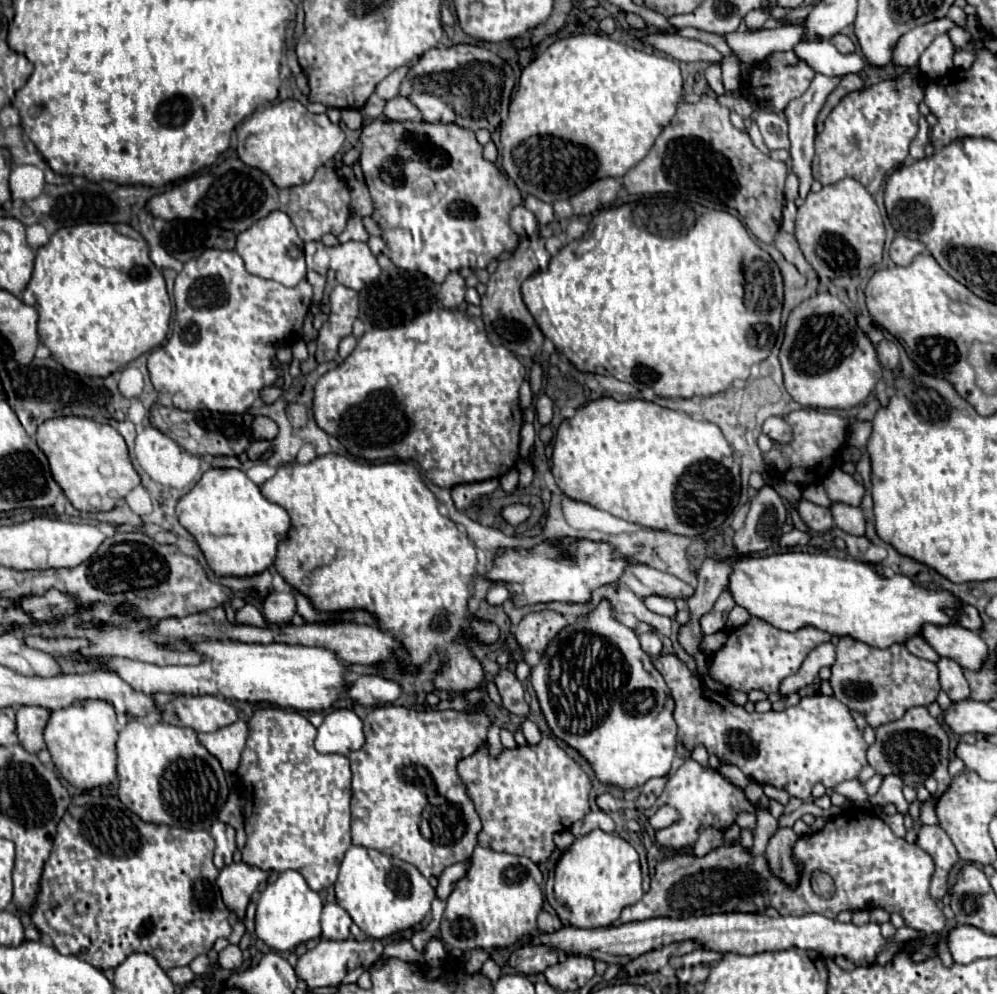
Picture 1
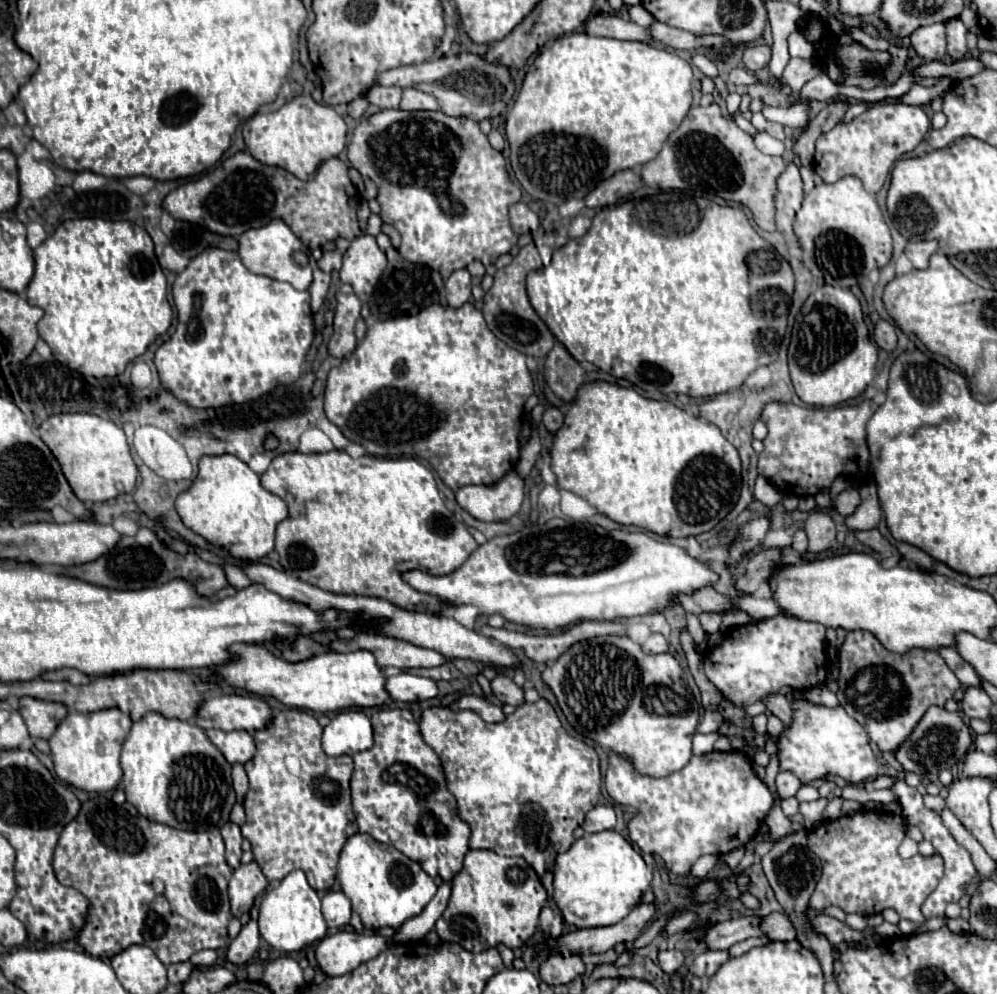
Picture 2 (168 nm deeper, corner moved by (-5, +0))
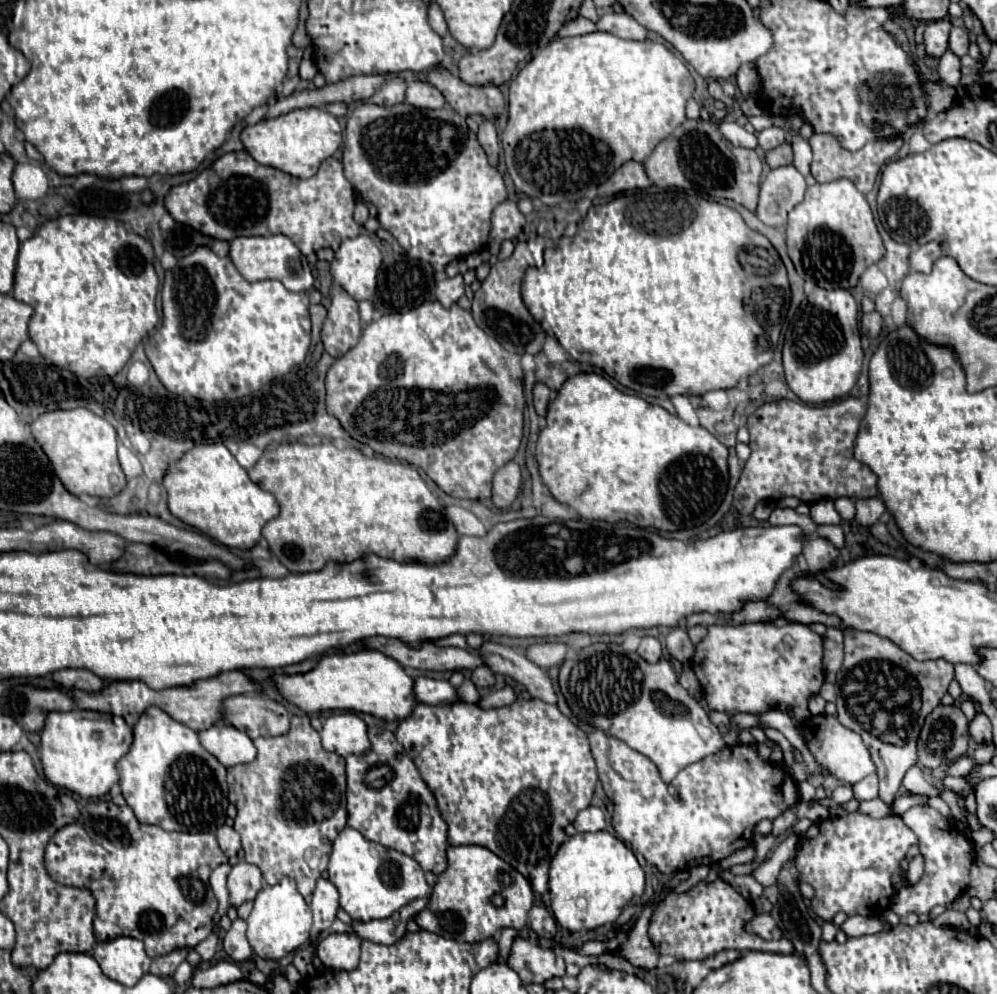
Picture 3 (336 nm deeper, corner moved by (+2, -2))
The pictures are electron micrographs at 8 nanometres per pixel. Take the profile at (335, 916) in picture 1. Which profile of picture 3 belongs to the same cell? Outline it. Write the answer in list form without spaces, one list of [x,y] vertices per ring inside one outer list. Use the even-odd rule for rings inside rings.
[[[327,878],[317,880],[317,886],[313,890],[311,910],[313,910],[311,940],[315,940],[323,930],[327,930],[333,924],[339,910],[339,892]]]

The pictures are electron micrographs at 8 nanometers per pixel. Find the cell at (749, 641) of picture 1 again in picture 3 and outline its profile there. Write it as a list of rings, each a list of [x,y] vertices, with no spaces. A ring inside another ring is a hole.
[[[759,622],[759,624],[741,624],[741,626],[709,626],[709,634],[695,646],[695,656],[693,656],[693,670],[703,686],[703,698],[709,706],[709,710],[717,710],[717,712],[727,712],[729,716],[745,712],[745,714],[763,714],[769,710],[781,710],[781,712],[793,712],[793,718],[797,722],[803,722],[809,718],[809,710],[807,710],[807,702],[813,694],[819,692],[825,676],[823,676],[823,668],[821,668],[821,658],[823,658],[823,638],[819,634],[815,634],[813,630],[809,630],[805,624],[785,624],[785,626],[773,626],[769,622]]]

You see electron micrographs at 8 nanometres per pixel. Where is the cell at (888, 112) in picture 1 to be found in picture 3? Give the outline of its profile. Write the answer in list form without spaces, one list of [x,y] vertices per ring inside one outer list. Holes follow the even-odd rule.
[[[813,134],[809,138],[809,144],[813,148],[813,164],[811,164],[811,174],[815,176],[817,182],[833,182],[839,178],[849,178],[859,192],[867,194],[877,180],[877,174],[881,172],[883,164],[895,156],[895,152],[901,148],[903,140],[901,138],[893,138],[893,140],[883,140],[883,142],[867,142],[861,150],[857,152],[849,152],[845,148],[841,148],[841,144],[837,142],[835,136],[831,134]]]

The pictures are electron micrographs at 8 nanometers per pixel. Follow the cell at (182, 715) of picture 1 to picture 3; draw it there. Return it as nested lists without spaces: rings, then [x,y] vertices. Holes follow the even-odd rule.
[[[233,696],[223,702],[229,724],[245,730],[253,740],[259,736],[281,736],[289,730],[289,712],[267,696]]]

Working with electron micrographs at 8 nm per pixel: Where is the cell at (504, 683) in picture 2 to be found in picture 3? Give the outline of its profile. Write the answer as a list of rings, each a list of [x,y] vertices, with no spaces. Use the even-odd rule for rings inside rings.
[[[479,666],[479,668],[475,668],[471,672],[471,682],[477,688],[491,688],[495,684],[495,676],[493,676],[493,672],[487,666]]]

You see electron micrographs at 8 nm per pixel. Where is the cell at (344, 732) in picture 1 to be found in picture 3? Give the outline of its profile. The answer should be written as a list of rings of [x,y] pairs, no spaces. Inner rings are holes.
[[[353,712],[331,714],[321,730],[323,748],[339,756],[363,754],[369,748],[367,724]]]

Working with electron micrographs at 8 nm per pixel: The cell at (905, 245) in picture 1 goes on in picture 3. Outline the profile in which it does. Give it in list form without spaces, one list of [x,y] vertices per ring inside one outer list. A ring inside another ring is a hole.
[[[939,242],[923,244],[923,246],[919,246],[917,250],[911,252],[911,270],[929,274],[933,264],[935,264],[935,260],[941,258],[941,256],[943,256],[943,252],[941,252],[941,244]]]

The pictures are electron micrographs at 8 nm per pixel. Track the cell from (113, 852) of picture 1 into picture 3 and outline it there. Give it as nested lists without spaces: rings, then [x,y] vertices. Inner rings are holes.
[[[103,800],[89,802],[81,810],[81,818],[75,824],[57,830],[45,848],[45,866],[55,882],[75,888],[89,888],[93,892],[97,900],[93,920],[95,938],[105,940],[133,936],[145,944],[145,952],[151,958],[179,948],[195,948],[211,934],[217,898],[211,890],[209,876],[223,862],[227,862],[227,856],[219,850],[215,834],[167,832],[159,826],[147,826],[137,822],[129,806],[117,806]]]

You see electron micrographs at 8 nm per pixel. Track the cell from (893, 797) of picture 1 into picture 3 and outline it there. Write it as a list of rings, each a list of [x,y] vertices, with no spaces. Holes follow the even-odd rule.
[[[915,806],[903,814],[903,822],[917,834],[919,850],[925,860],[925,872],[915,886],[901,888],[893,900],[891,910],[905,918],[909,912],[915,914],[929,914],[933,906],[949,906],[957,896],[961,896],[969,884],[969,868],[975,860],[973,846],[969,844],[967,836],[959,832],[949,820],[945,820],[935,808],[929,806]]]

